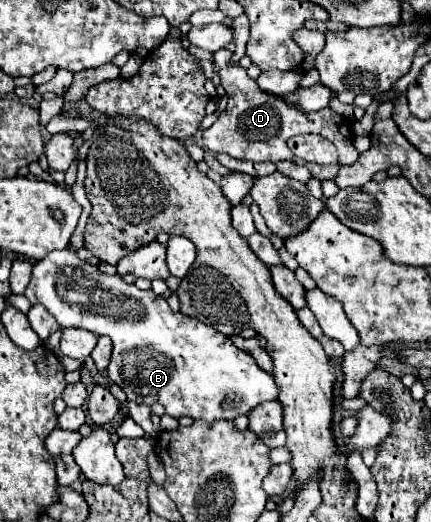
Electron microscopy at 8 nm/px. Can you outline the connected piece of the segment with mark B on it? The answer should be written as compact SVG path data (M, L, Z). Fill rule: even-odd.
M73 249L51 251L45 259L37 261L33 267L33 277L25 289L25 297L31 305L41 303L61 327L87 329L95 335L107 335L113 341L113 355L107 367L109 379L117 383L129 401L153 405L161 403L167 415L179 419L183 415L191 419L205 419L213 423L215 419L235 419L241 413L249 413L253 407L279 397L279 389L273 375L263 371L255 359L231 345L231 339L199 323L183 313L173 313L167 301L153 291L141 291L131 283L125 283L119 275L105 275L95 265L89 265L77 257Z

